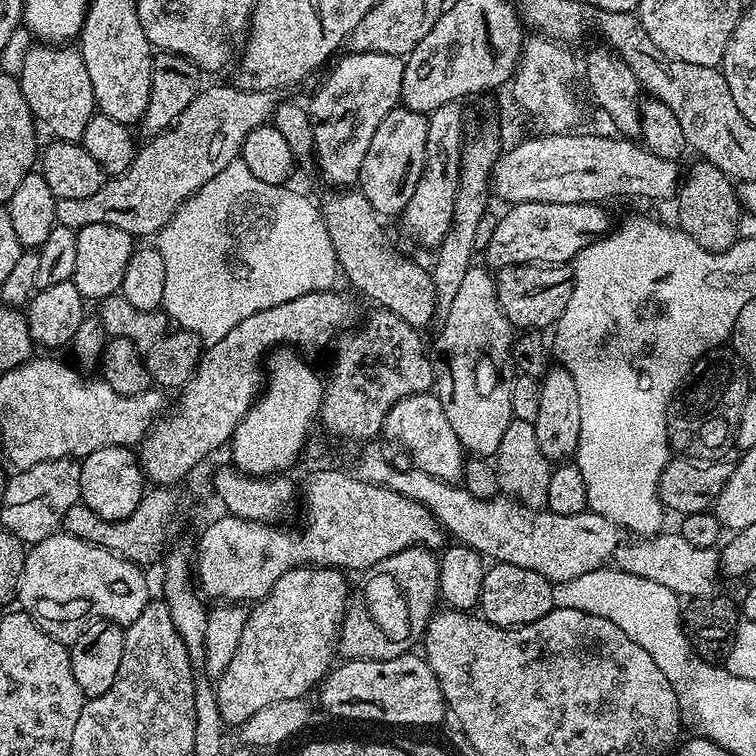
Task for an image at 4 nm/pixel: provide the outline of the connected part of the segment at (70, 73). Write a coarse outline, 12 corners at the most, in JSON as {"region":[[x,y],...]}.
{"region":[[33,43],[18,79],[56,140],[79,142],[97,111],[76,46]]}

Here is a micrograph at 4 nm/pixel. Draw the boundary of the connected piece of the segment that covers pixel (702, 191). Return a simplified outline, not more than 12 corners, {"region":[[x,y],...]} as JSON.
{"region":[[701,159],[678,193],[678,227],[697,249],[741,239],[737,185]]}

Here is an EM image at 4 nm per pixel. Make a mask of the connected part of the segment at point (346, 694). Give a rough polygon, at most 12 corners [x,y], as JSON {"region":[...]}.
{"region":[[420,654],[344,660],[321,706],[340,720],[413,724],[446,717]]}

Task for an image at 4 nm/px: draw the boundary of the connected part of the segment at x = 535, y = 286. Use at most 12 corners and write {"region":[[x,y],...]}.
{"region":[[515,264],[494,276],[516,330],[548,330],[572,302],[564,266]]}

